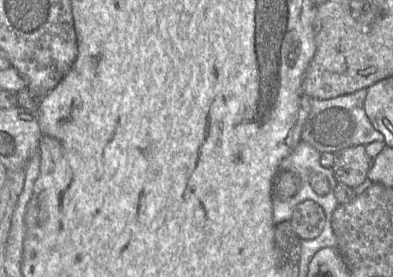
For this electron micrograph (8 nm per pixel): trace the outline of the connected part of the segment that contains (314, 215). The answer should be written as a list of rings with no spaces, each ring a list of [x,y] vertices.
[[[305,200],[295,207],[290,221],[300,239],[312,240],[324,229],[324,210],[316,202]]]

